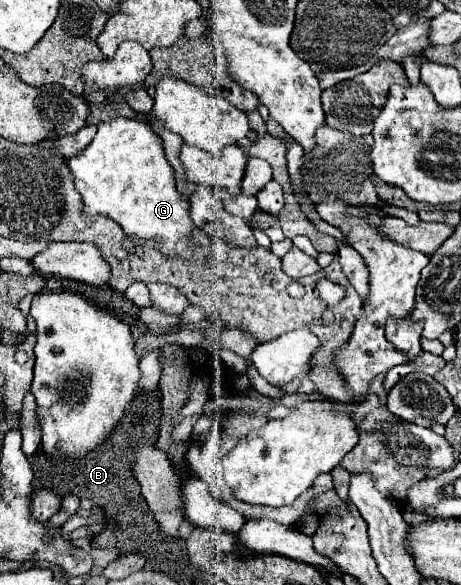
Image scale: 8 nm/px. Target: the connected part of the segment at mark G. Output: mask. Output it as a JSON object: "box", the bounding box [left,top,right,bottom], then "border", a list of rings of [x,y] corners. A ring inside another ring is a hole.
{"box":[66,118,192,260],"border":[[[130,118],[102,122],[94,140],[80,154],[68,158],[66,164],[74,176],[74,186],[82,196],[86,216],[106,216],[118,222],[124,234],[138,238],[156,238],[160,252],[164,252],[166,256],[182,256],[186,260],[192,256],[192,248],[188,244],[188,234],[192,232],[188,200],[182,198],[182,194],[176,190],[174,170],[164,156],[162,138],[154,134],[146,122]]]}

